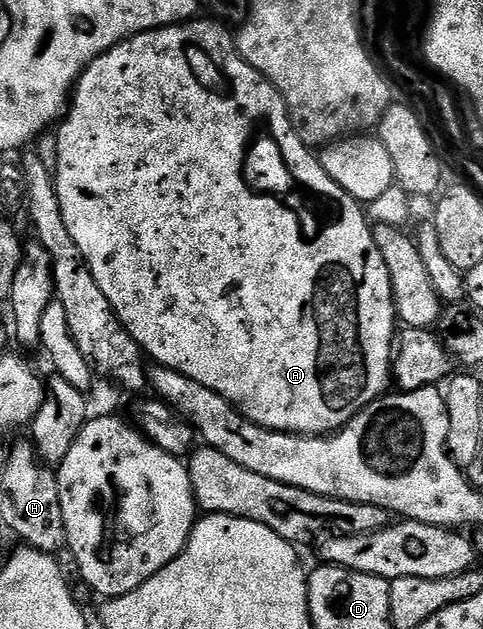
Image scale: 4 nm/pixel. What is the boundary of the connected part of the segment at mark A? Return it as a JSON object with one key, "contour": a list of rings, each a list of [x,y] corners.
{"contour":[[[189,21],[178,23],[174,27],[160,27],[156,31],[144,31],[140,35],[130,37],[118,45],[111,47],[105,55],[98,56],[93,63],[80,75],[80,80],[70,96],[70,106],[59,124],[60,132],[54,136],[56,144],[56,169],[54,180],[58,193],[58,205],[62,205],[62,221],[66,221],[66,229],[70,229],[70,237],[74,237],[74,245],[82,249],[82,257],[94,273],[94,281],[98,281],[98,289],[106,293],[106,301],[114,305],[114,313],[122,321],[122,325],[134,337],[134,341],[142,344],[145,356],[156,358],[155,362],[162,367],[182,373],[198,385],[206,385],[206,389],[214,389],[227,403],[233,403],[247,419],[254,421],[260,427],[271,431],[284,431],[287,435],[330,435],[345,427],[354,416],[366,405],[370,405],[389,390],[394,379],[394,340],[398,335],[398,320],[396,318],[396,302],[392,296],[390,285],[390,269],[386,269],[386,261],[382,261],[382,253],[378,253],[378,245],[372,236],[373,228],[368,227],[368,219],[364,216],[365,208],[356,202],[346,189],[342,189],[322,169],[319,158],[310,150],[308,144],[300,140],[300,133],[288,115],[288,106],[276,91],[276,86],[262,73],[258,73],[240,56],[236,47],[233,32],[227,26],[216,21],[196,23]]]}

